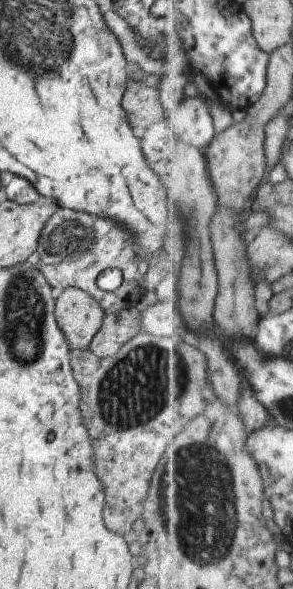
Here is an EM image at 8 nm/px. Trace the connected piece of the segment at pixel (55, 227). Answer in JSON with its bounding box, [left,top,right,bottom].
[37,209,94,265]

